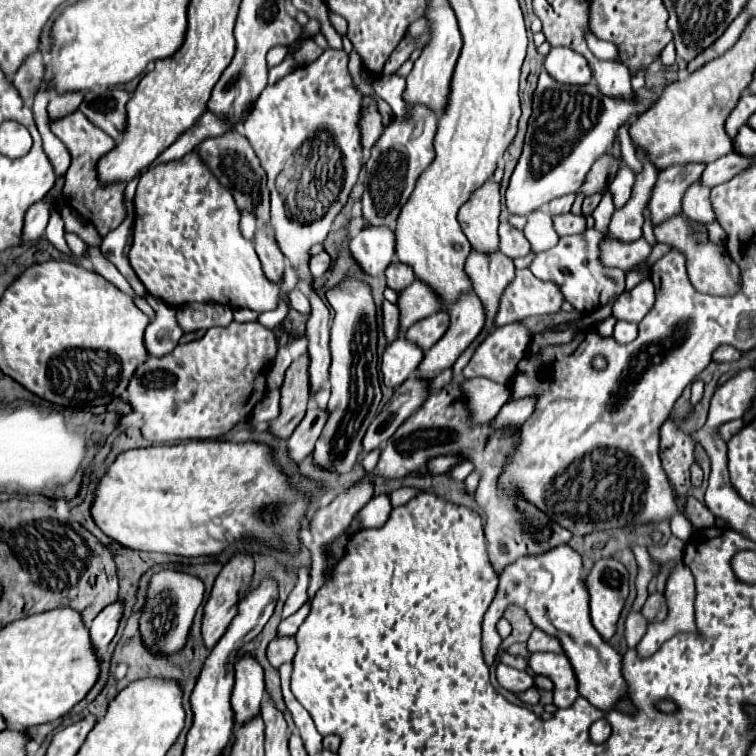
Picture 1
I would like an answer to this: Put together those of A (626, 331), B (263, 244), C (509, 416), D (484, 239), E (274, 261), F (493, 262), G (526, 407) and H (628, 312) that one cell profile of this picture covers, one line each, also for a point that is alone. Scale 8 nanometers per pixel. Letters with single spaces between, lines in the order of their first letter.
A
B E
C G
D
F
H

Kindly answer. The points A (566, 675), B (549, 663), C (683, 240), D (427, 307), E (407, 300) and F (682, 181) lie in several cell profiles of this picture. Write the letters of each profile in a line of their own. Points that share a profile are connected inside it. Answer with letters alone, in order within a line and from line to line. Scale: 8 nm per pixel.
A B
C
D E
F

